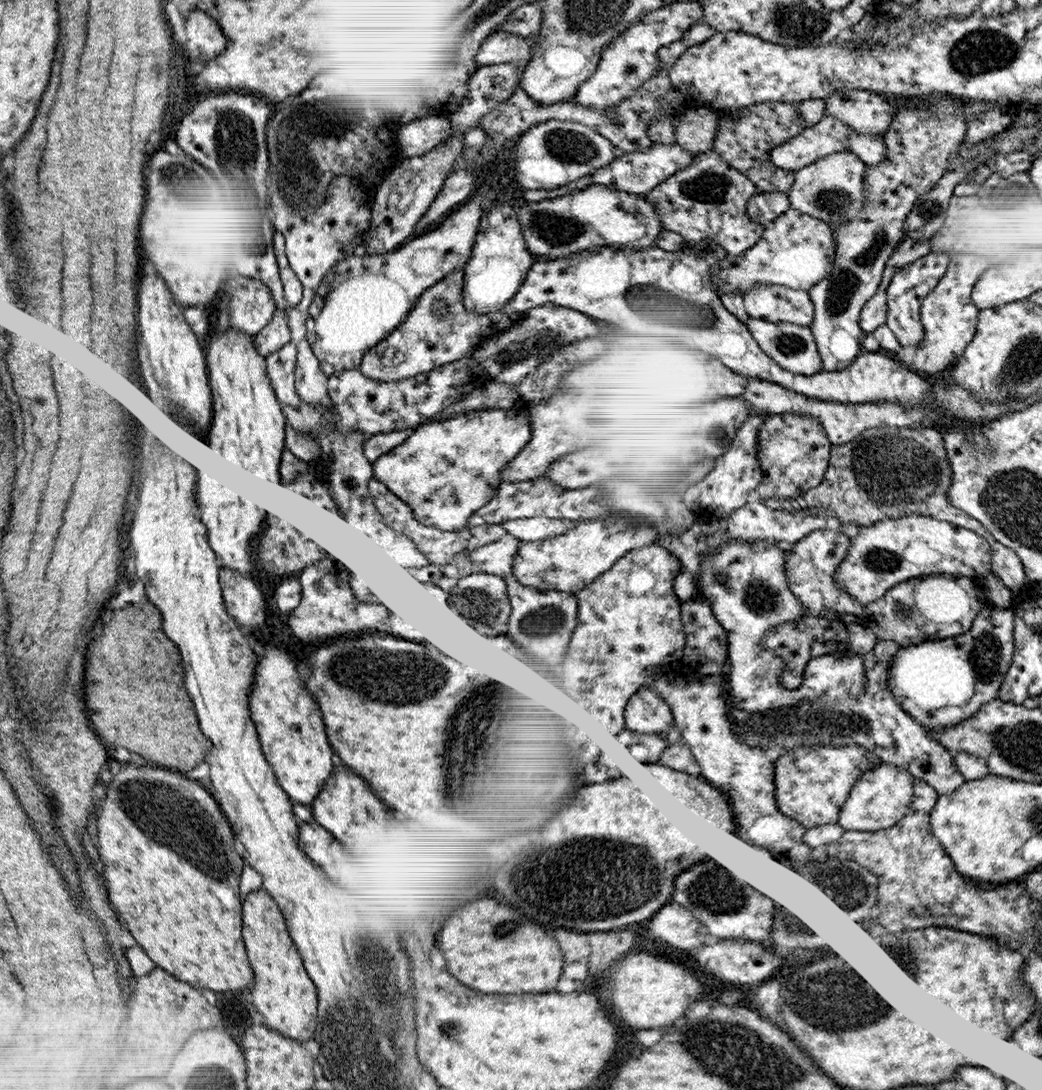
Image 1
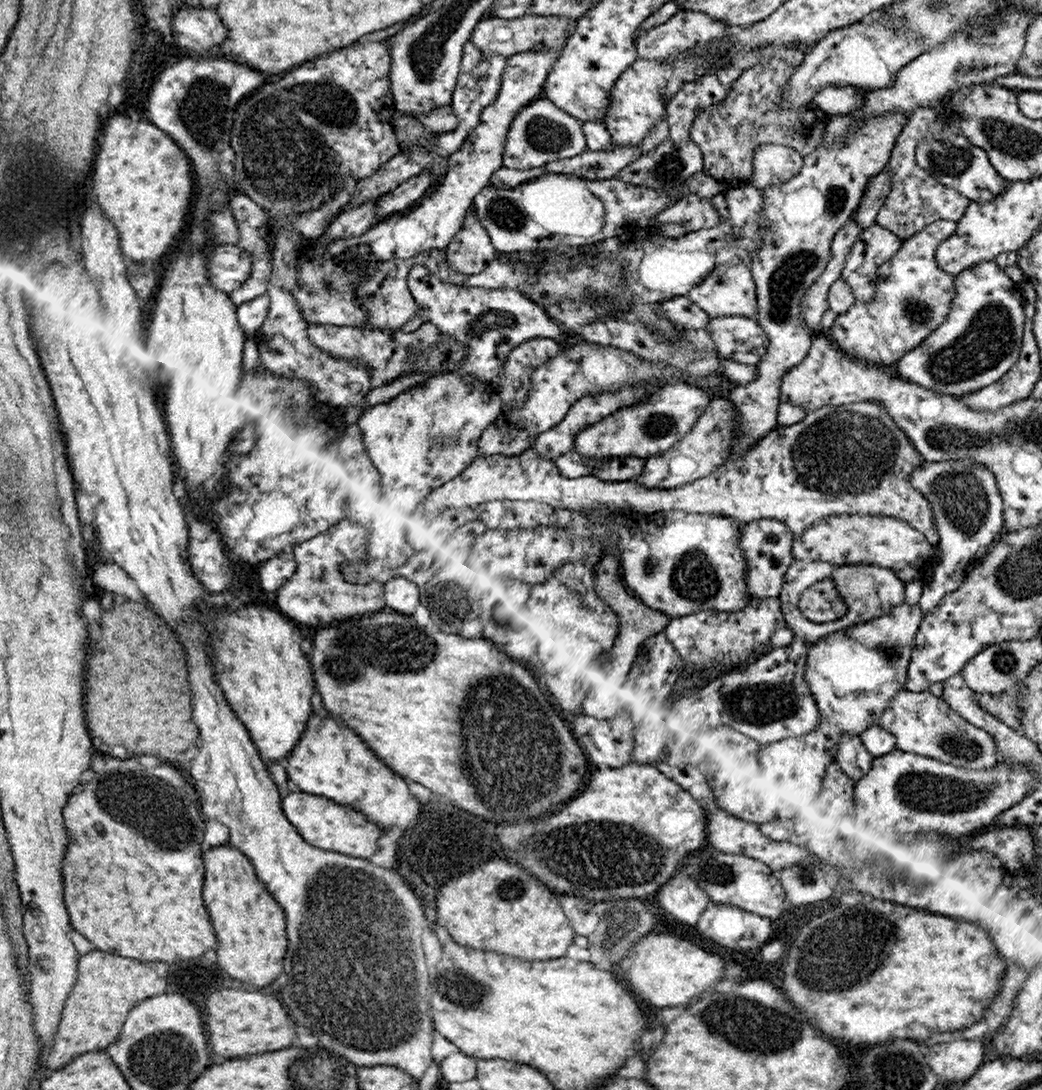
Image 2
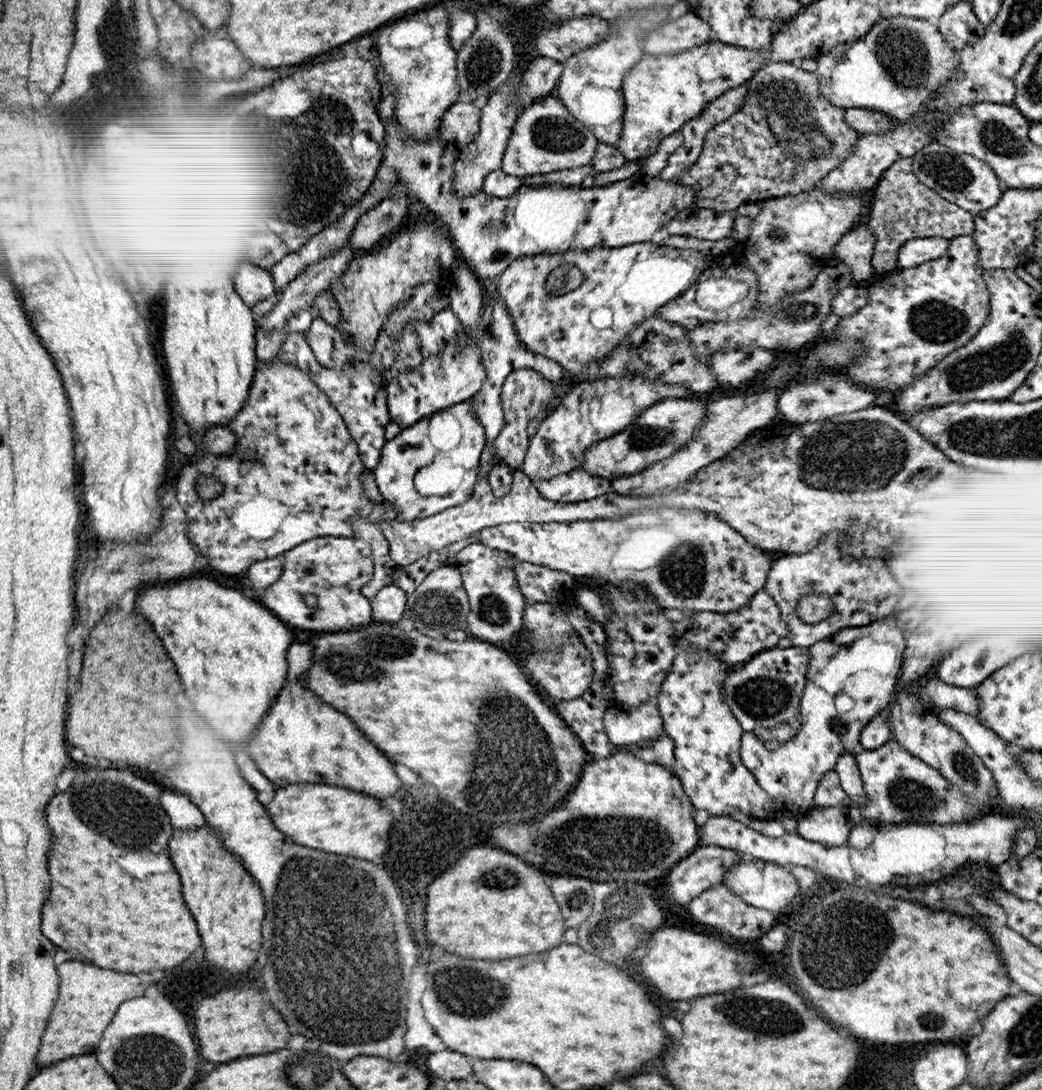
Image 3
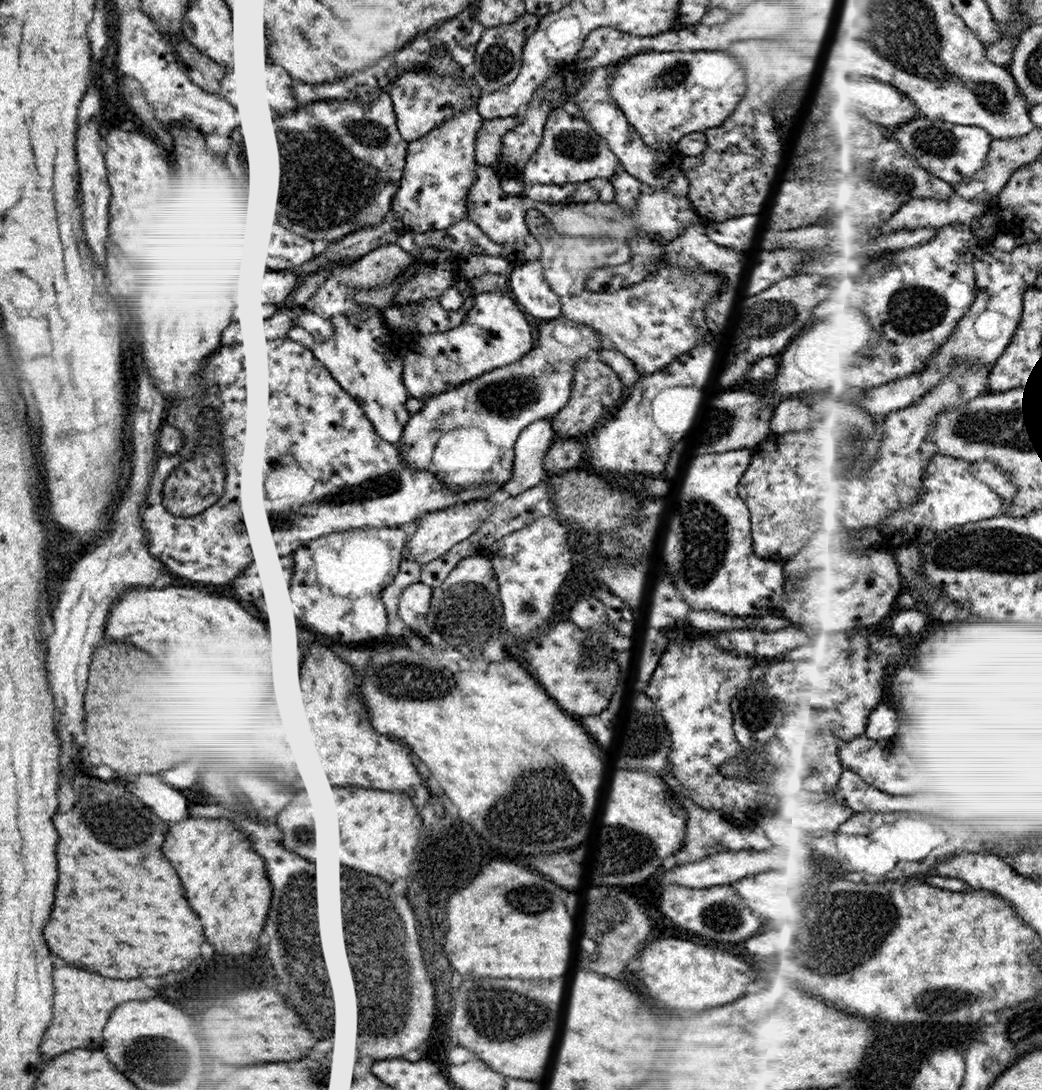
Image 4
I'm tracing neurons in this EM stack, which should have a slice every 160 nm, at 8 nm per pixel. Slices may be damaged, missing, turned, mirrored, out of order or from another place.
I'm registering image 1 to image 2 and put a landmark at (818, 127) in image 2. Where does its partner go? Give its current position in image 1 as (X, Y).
(859, 160)

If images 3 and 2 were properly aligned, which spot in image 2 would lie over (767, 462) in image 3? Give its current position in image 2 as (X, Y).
(773, 457)

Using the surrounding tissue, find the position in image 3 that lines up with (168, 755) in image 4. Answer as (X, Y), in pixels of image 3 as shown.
(161, 748)

